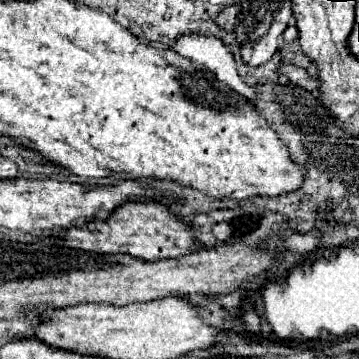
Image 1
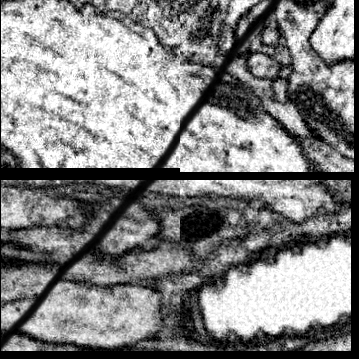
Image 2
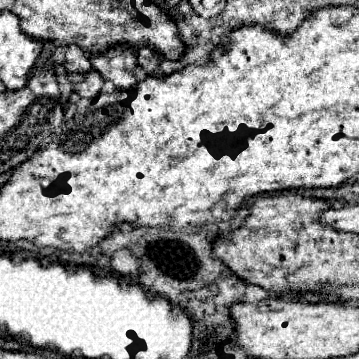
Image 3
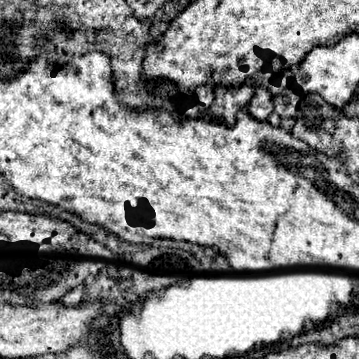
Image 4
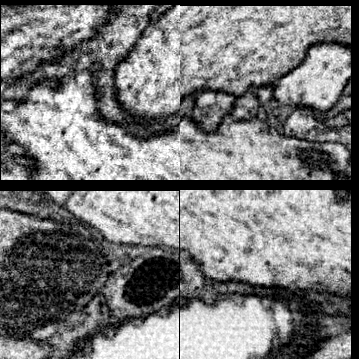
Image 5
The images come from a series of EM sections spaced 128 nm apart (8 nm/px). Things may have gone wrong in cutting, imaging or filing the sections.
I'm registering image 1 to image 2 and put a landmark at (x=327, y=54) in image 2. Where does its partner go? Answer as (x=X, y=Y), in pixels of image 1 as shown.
(x=342, y=69)

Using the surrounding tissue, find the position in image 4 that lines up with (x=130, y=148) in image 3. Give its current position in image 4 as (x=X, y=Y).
(x=227, y=166)

